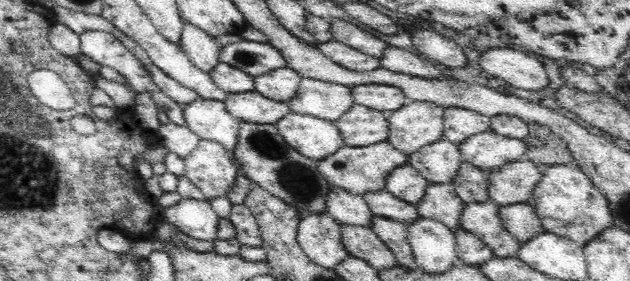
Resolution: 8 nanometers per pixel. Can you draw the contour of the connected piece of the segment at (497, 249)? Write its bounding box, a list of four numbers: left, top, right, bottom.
[461,201,523,260]

